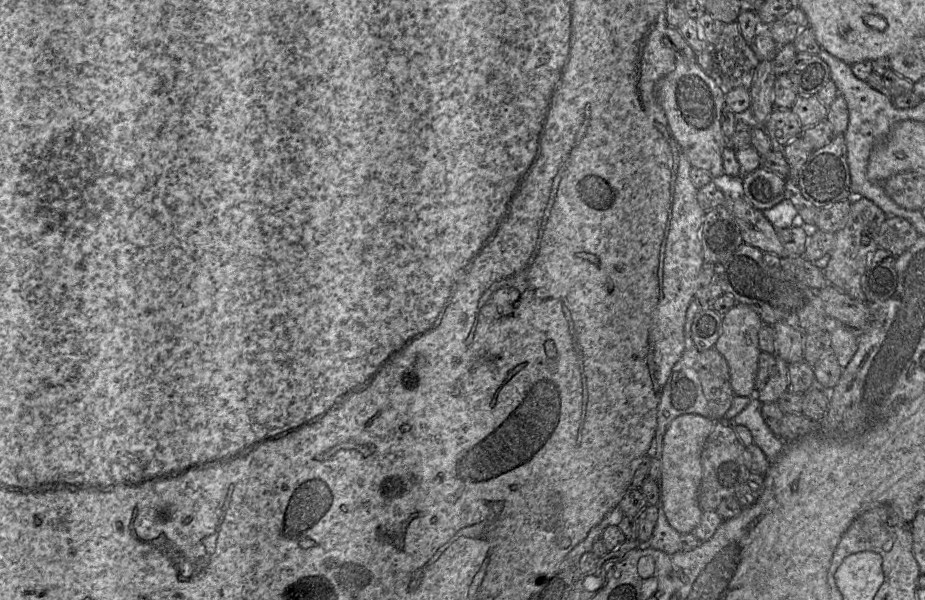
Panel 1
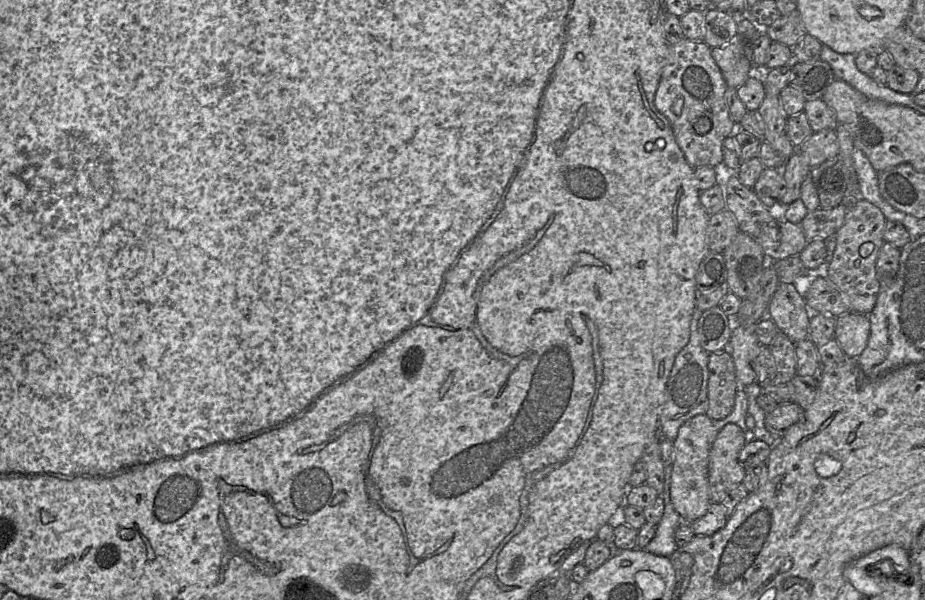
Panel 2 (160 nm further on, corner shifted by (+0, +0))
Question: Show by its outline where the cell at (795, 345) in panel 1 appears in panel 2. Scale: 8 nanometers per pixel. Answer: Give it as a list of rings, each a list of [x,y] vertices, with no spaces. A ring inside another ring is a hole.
[[[793,283],[779,284],[767,310],[767,315],[775,322],[778,331],[786,334],[794,343],[809,338],[811,314],[805,297],[799,294]]]

